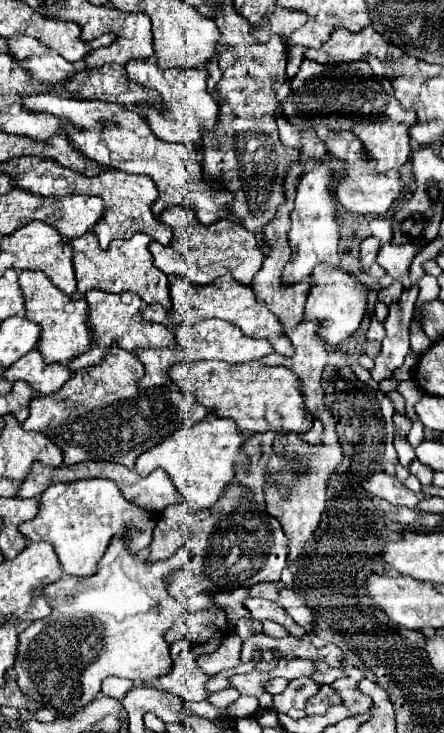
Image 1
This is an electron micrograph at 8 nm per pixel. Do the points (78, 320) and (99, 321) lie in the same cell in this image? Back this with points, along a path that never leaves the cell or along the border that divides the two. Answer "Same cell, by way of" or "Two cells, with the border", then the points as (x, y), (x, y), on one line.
Two cells, with the border (67, 363), (78, 354), (83, 354), (91, 348), (88, 303), (84, 298)

